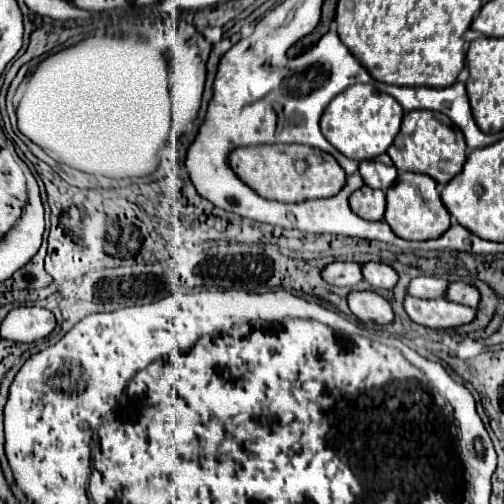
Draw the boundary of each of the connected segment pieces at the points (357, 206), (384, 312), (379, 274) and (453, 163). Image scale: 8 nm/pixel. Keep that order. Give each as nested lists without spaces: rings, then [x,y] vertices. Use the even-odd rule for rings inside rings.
[[[363,185],[361,189],[357,189],[351,195],[349,205],[359,217],[363,217],[367,221],[381,221],[383,213],[385,213],[385,193]]]
[[[351,291],[347,301],[353,315],[363,323],[373,321],[379,325],[389,325],[395,321],[393,307],[385,297],[381,297],[375,291]]]
[[[365,263],[363,277],[373,289],[393,289],[399,281],[399,275],[393,267],[385,263]]]
[[[409,111],[403,117],[395,143],[387,149],[387,155],[399,171],[423,173],[445,185],[463,169],[467,161],[467,145],[463,133],[451,123],[451,119],[447,119],[447,115],[437,111]]]

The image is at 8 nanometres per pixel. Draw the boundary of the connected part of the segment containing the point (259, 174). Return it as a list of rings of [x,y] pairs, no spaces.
[[[251,145],[237,147],[229,155],[229,163],[239,179],[257,195],[271,201],[295,203],[319,197],[333,197],[345,187],[345,171],[325,151],[307,145]]]

